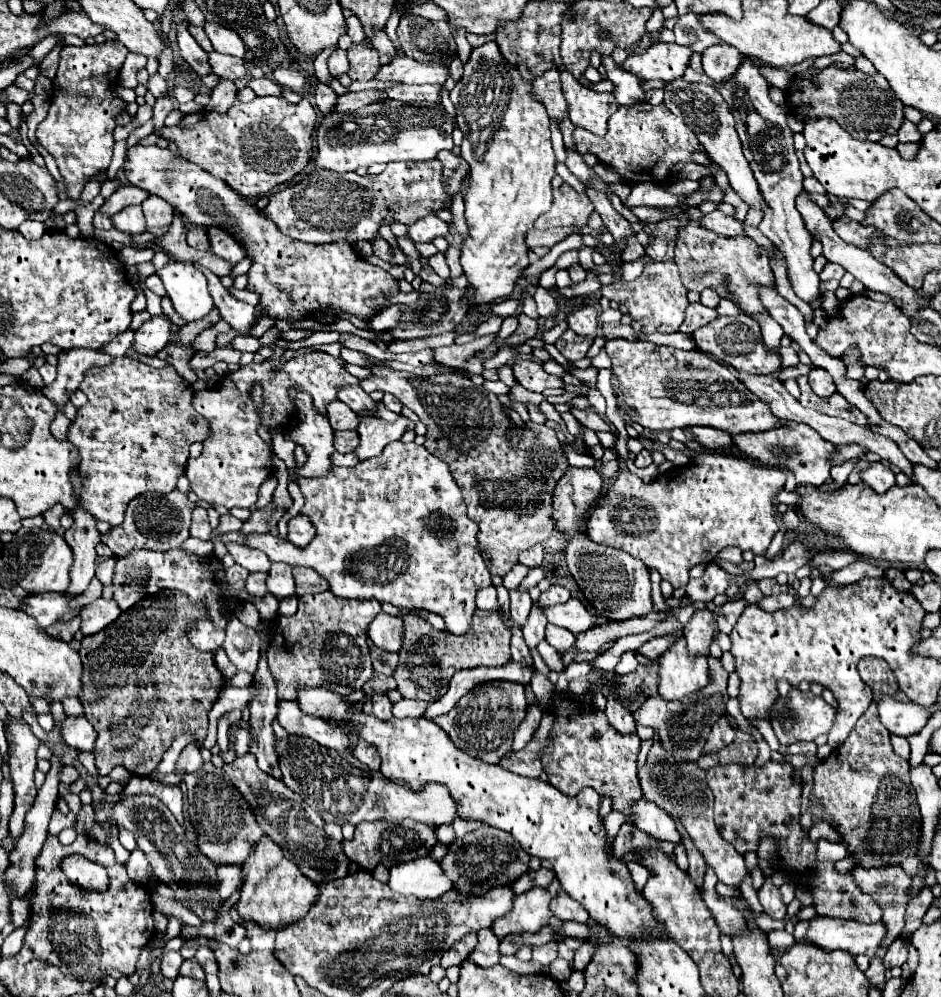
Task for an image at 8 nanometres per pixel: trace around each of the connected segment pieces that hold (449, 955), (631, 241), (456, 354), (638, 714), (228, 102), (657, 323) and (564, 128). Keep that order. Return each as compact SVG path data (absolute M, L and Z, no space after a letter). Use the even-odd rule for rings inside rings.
M470 932L462 940L458 940L458 944L452 944L450 950L442 952L440 966L448 968L448 966L454 966L454 964L460 964L470 954L470 948L474 948L474 940L478 940L476 932Z
M635 236L626 239L625 247L622 252L622 260L631 262L641 258L645 254L645 248L639 243Z
M492 334L478 338L470 344L462 344L462 346L452 344L448 348L436 348L434 358L436 358L436 362L440 362L444 366L454 366L454 368L465 369L470 375L482 376L483 363L473 357L474 350L486 348L490 344L490 340L492 340Z
M708 658L708 674L710 674L710 684L702 688L700 692L694 692L686 696L684 700L674 700L666 702L660 696L646 698L644 704L640 704L638 710L634 710L634 718L642 726L650 726L658 732L660 744L674 756L674 760L686 760L686 762L696 762L702 756L702 748L706 746L706 736L710 734L712 724L726 714L726 682L728 682L728 672L720 664L718 658Z
M220 80L220 84L212 90L210 102L206 106L208 112L228 112L228 108L236 102L236 84L232 80Z
M664 260L664 262L652 262L644 268L644 272L632 280L616 280L612 284L606 284L600 288L602 296L606 296L612 302L624 304L632 316L632 328L640 334L652 334L652 332L678 332L682 320L684 320L684 310L688 308L688 290L680 282L678 268L674 260Z
M564 118L562 124L560 124L560 132L562 132L564 145L567 150L576 150L576 146L574 146L574 130L576 130L574 124L568 118Z

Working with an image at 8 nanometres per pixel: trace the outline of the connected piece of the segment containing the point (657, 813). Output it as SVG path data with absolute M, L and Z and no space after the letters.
M636 800L632 806L630 806L630 818L632 818L632 824L654 836L654 838L660 838L660 840L668 840L668 842L680 842L680 834L672 822L672 818L662 810L658 808L658 804L650 802L650 800Z

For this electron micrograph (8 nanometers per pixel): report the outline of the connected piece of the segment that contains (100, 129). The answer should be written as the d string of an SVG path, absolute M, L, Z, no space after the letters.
M106 40L104 44L64 46L60 52L50 110L38 124L36 138L56 158L70 198L80 198L86 178L110 166L116 116L126 110L126 102L114 96L126 56L128 50L118 40Z

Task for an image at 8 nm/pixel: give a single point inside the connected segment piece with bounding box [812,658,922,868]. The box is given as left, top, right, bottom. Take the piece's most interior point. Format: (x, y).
(864, 775)

